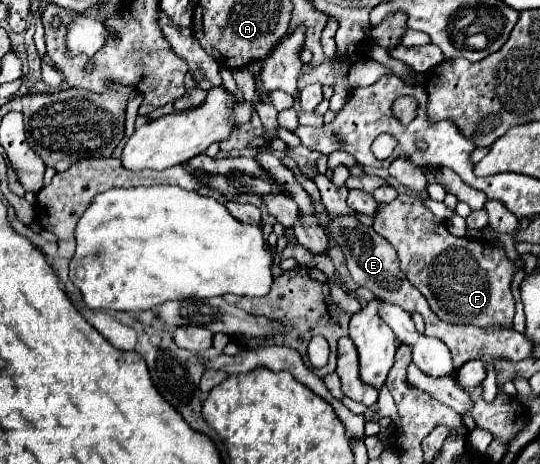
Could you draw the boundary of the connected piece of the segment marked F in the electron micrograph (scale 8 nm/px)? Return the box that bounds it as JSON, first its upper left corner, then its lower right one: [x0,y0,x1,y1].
[374,193,524,329]

